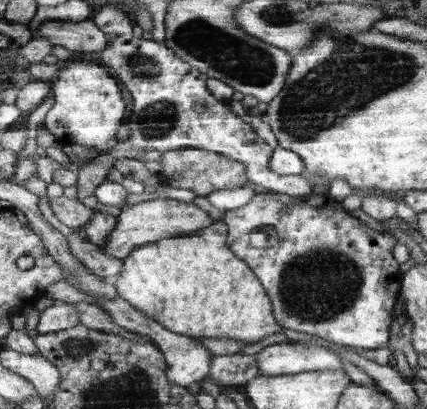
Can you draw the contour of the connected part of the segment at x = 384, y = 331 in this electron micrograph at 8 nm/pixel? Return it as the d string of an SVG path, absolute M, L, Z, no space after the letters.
M277 192L258 193L249 204L225 212L221 220L229 229L227 242L262 281L283 328L321 337L338 345L379 349L387 347L393 327L393 311L402 294L401 263L393 257L397 237L377 227L359 212L345 209L328 194L308 194L291 204L277 201Z

